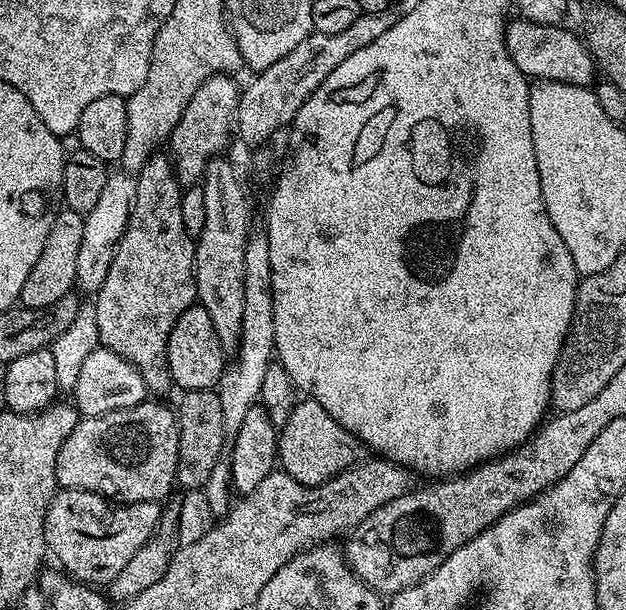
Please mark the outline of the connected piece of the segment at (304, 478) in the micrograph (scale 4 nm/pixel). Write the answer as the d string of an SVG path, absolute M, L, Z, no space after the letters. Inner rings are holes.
M309 398L299 399L292 414L288 414L288 422L278 433L278 459L281 471L287 472L296 482L314 488L317 484L328 482L341 472L359 463L364 456L364 445L358 437L354 436L324 406Z

